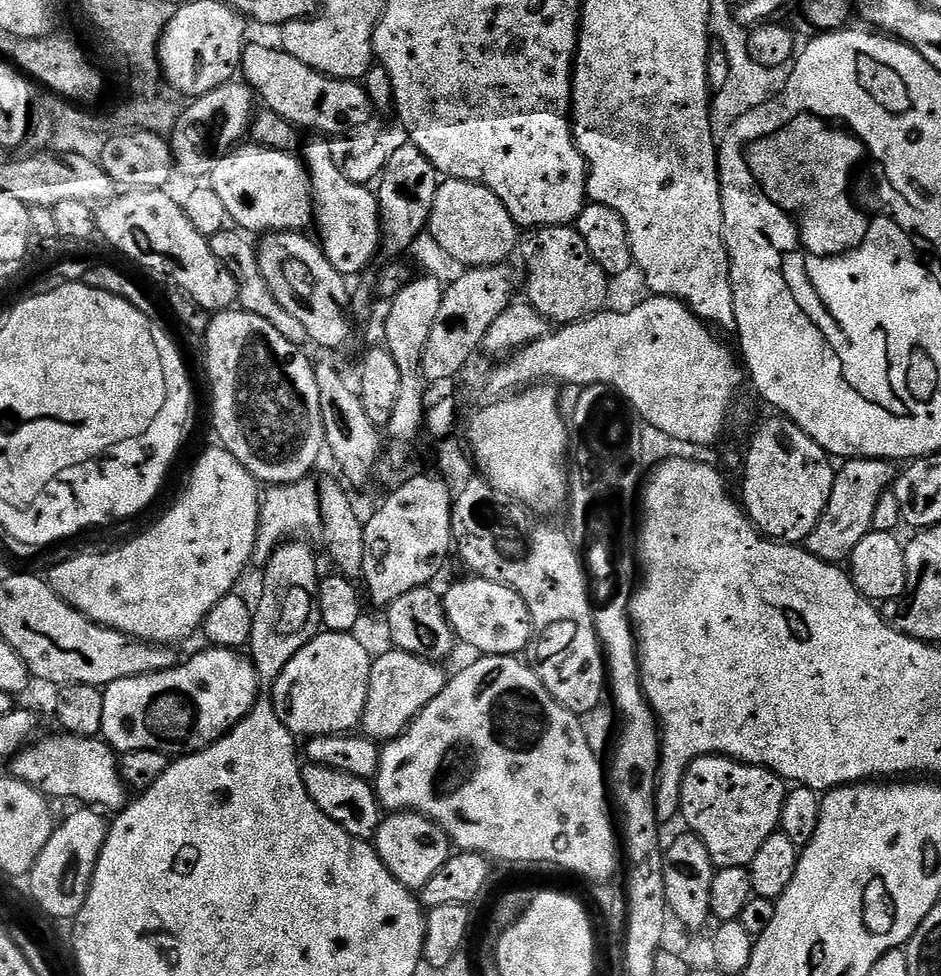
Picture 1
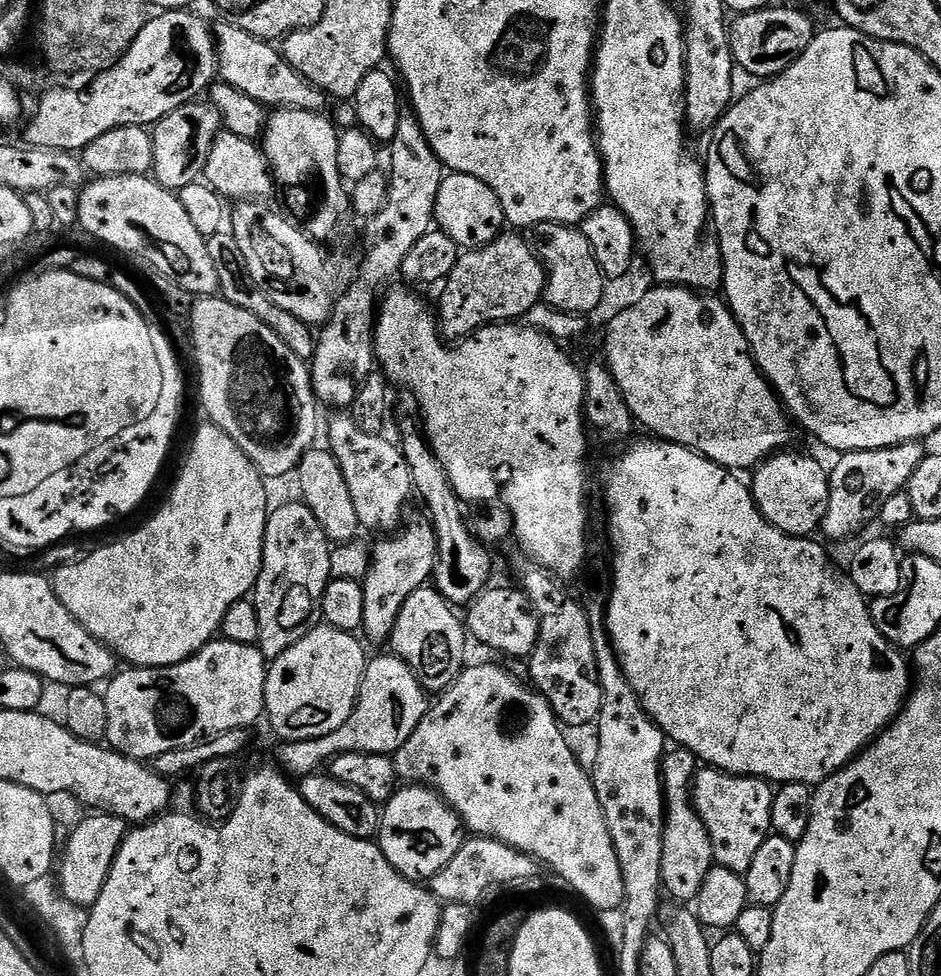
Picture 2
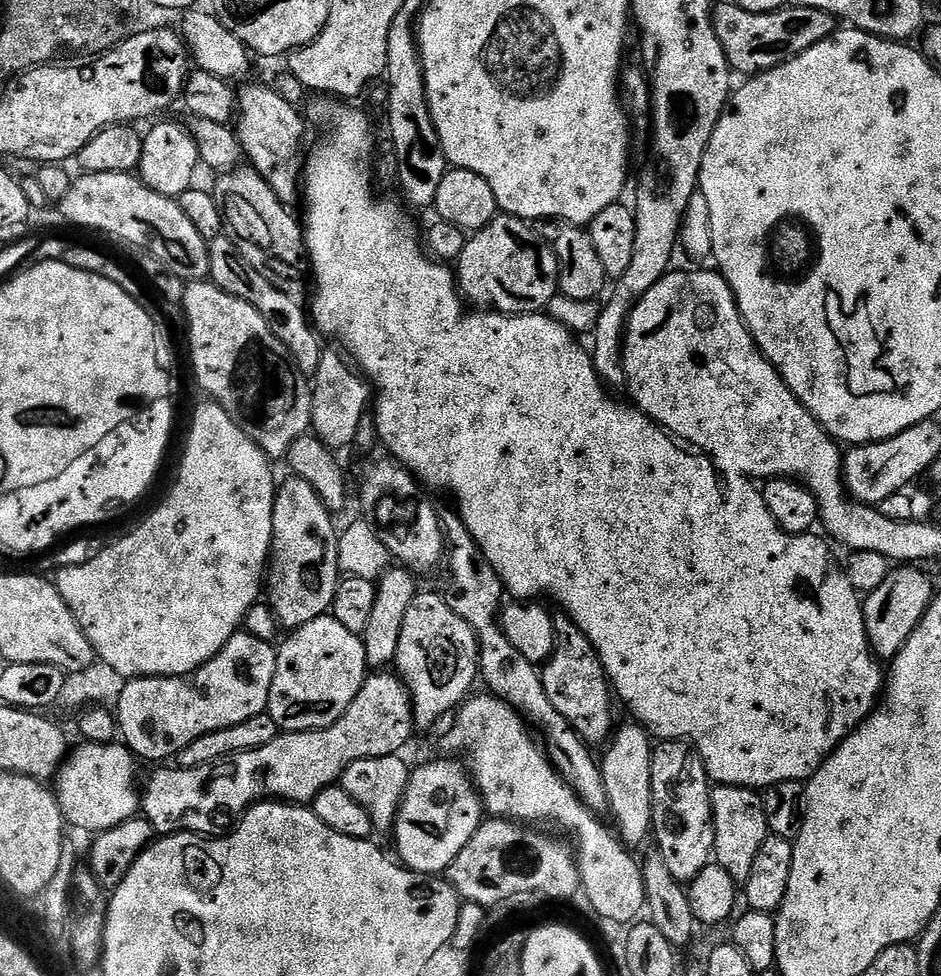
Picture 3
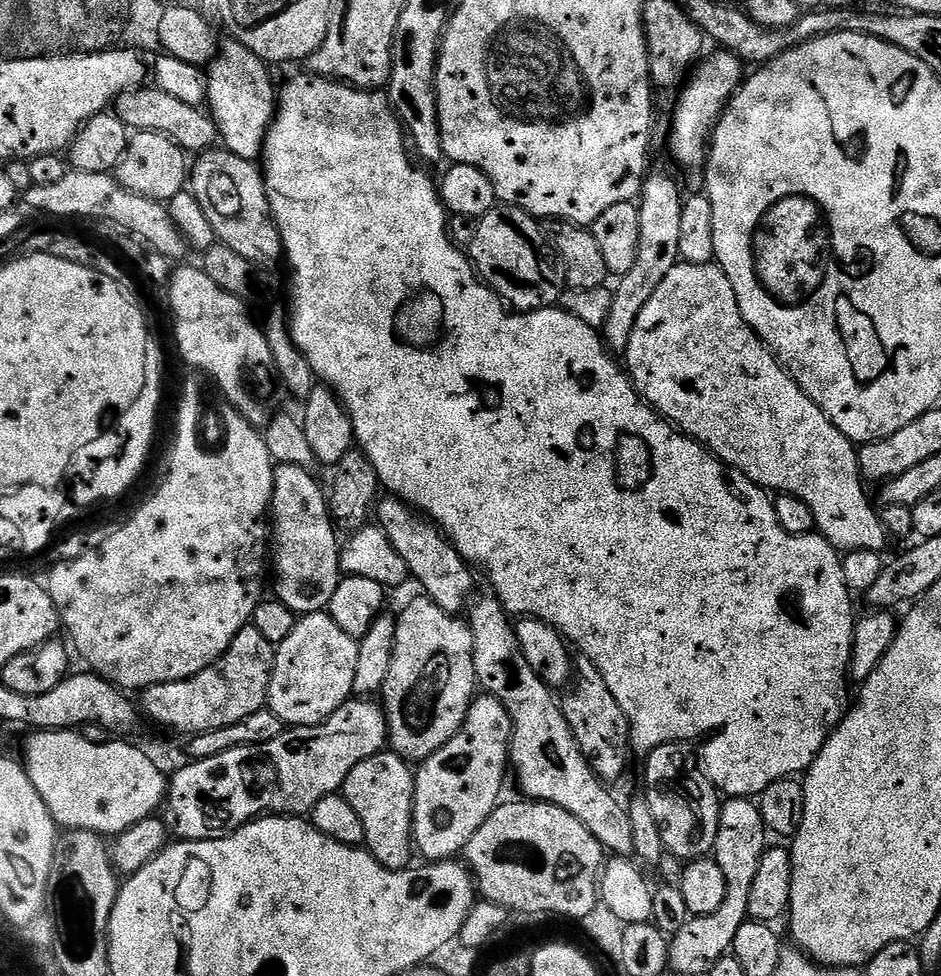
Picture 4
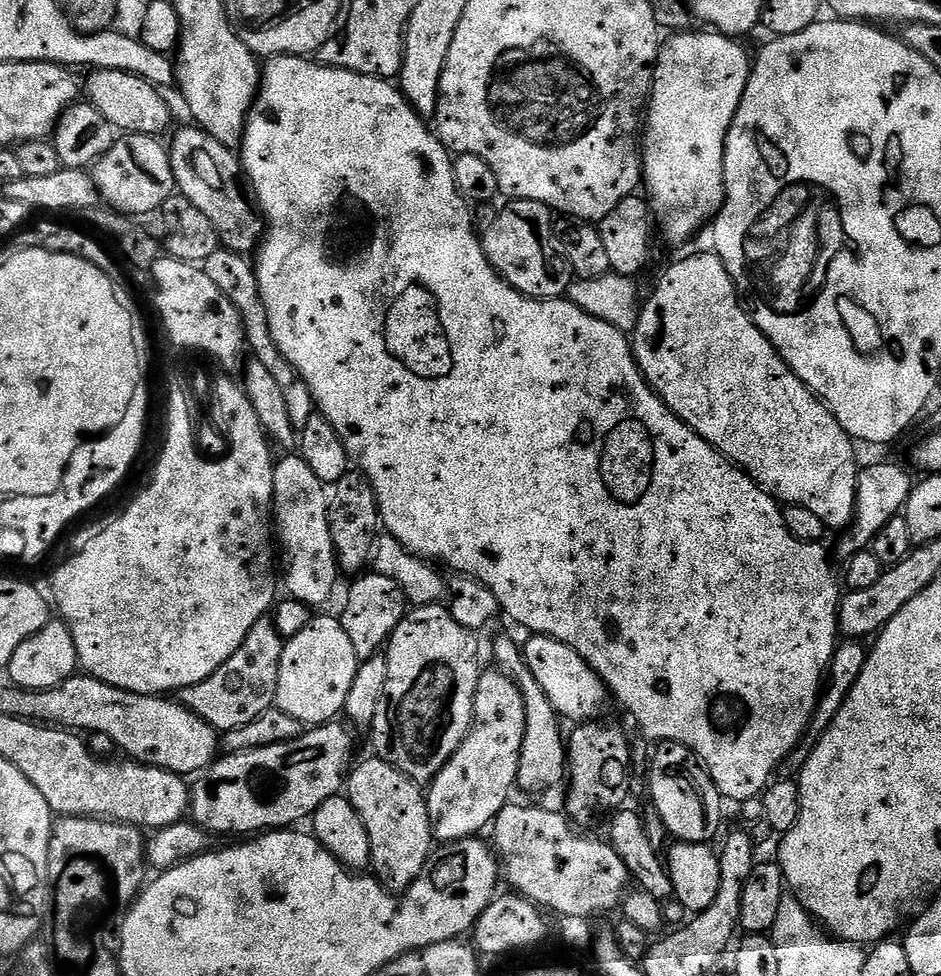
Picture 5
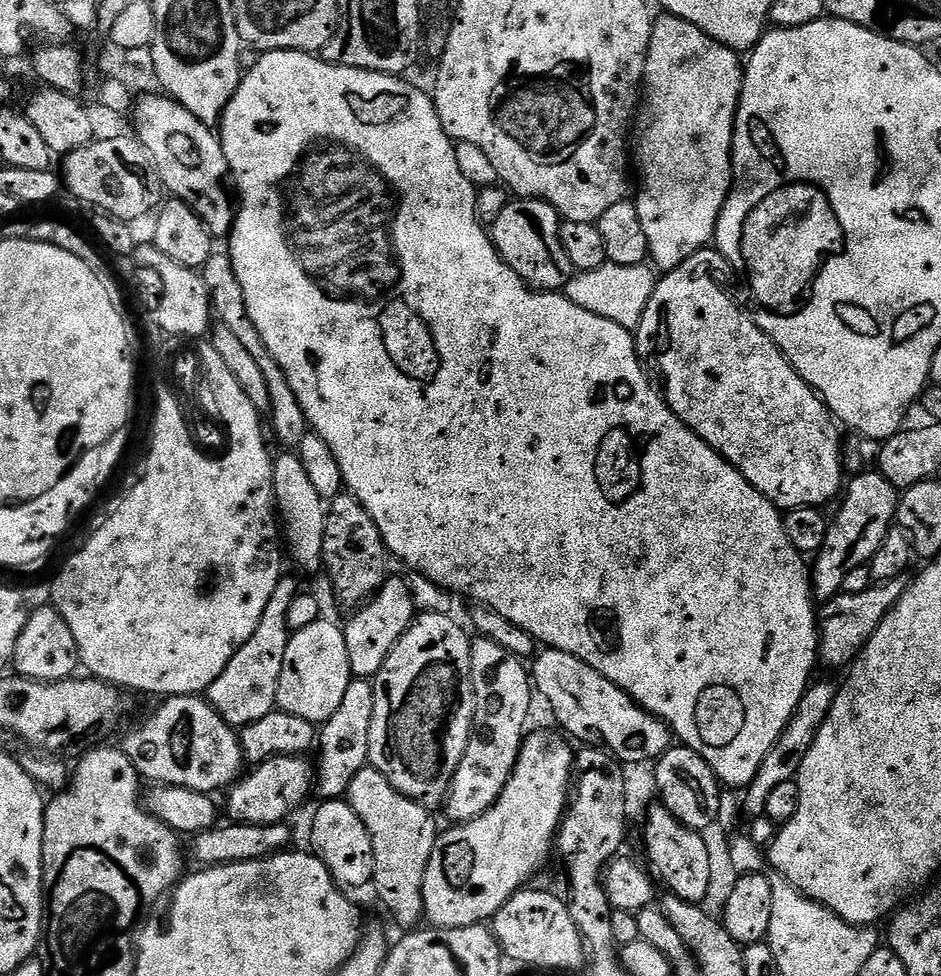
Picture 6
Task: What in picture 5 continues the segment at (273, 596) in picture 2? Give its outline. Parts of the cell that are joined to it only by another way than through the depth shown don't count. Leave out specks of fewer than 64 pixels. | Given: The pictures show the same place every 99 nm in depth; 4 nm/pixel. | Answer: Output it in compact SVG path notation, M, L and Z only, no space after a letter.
M284 454L275 461L274 494L272 511L274 513L274 532L278 544L288 555L288 592L293 600L300 600L309 606L324 604L332 596L338 577L338 557L332 541L332 524L328 520L328 497L326 486L306 466L298 454Z

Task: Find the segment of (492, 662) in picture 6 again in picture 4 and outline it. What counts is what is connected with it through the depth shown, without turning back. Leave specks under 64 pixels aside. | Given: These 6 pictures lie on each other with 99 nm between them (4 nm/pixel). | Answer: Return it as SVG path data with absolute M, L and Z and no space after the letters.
M487 694L475 697L468 711L464 724L430 758L426 758L415 769L416 789L414 790L414 818L412 819L412 839L415 847L428 862L451 860L459 857L464 851L466 842L474 838L478 826L490 818L496 805L501 803L500 791L504 788L504 775L510 772L510 749L512 746L512 717L508 715L506 706L498 702L498 698Z

